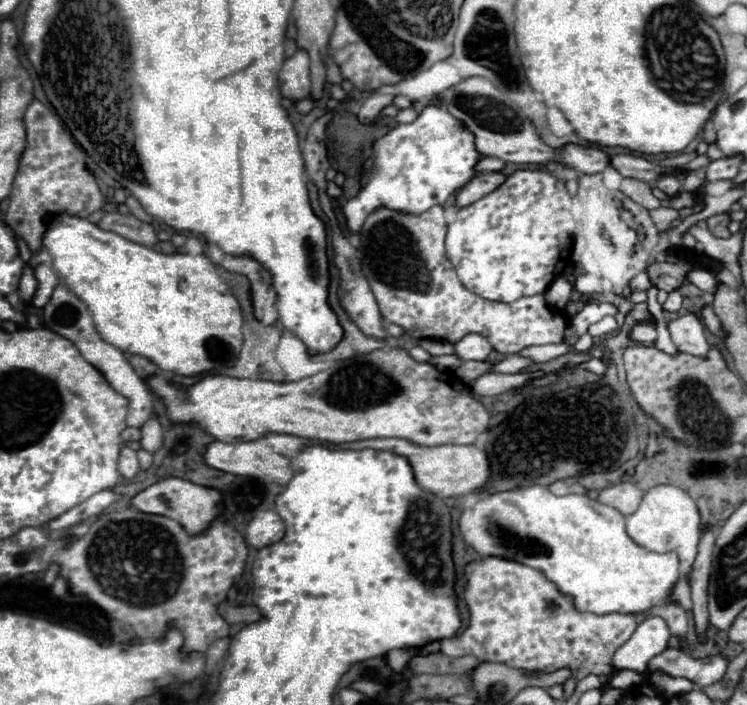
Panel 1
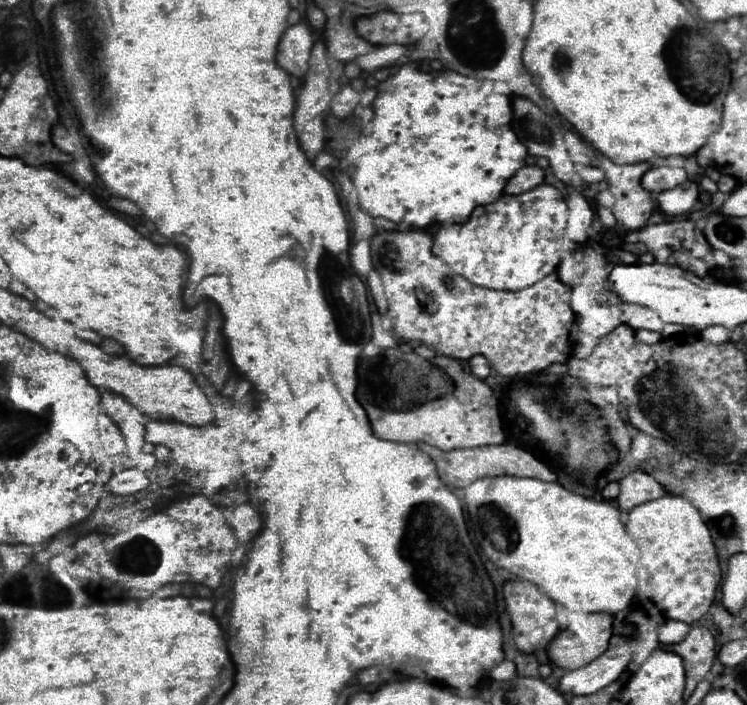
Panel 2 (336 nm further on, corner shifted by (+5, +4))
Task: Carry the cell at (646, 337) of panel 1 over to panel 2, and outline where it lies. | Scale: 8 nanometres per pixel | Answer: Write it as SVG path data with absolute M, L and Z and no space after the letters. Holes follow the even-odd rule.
M711 325L711 329L701 329L701 335L711 343L725 343L729 339L729 331L719 329L719 325Z

